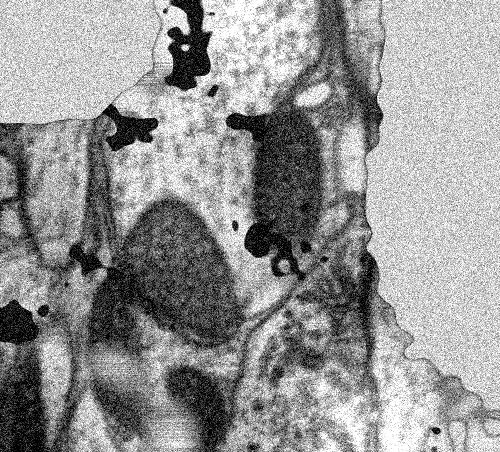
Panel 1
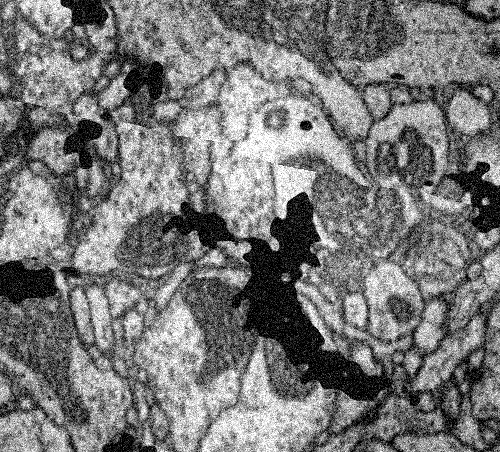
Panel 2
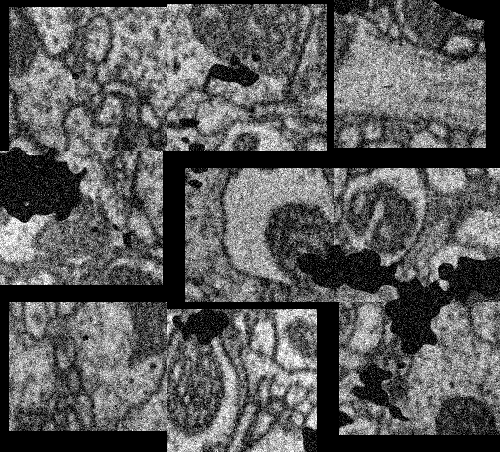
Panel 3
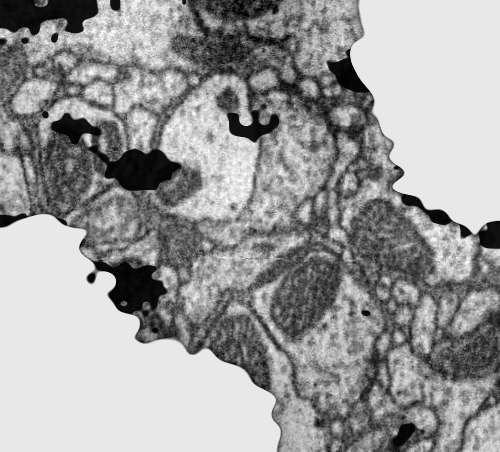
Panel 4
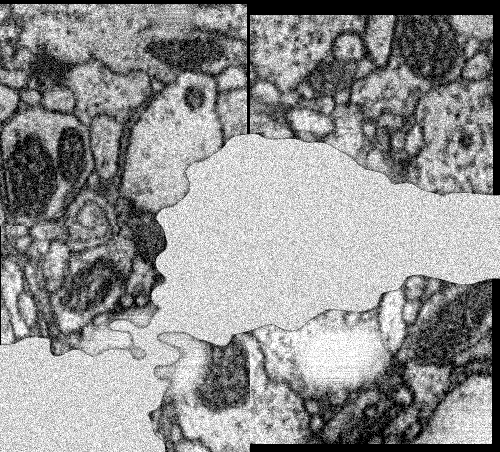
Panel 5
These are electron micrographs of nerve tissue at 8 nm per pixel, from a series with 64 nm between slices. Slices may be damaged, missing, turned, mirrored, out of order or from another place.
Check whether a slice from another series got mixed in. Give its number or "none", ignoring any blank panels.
1

